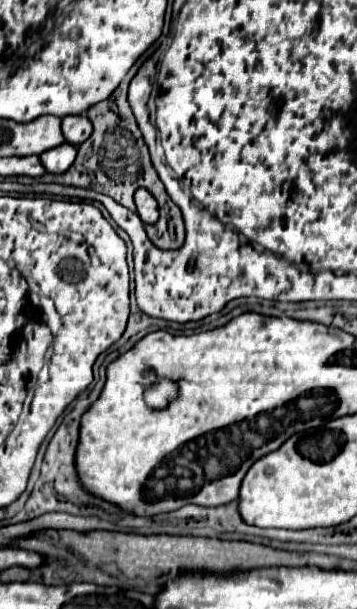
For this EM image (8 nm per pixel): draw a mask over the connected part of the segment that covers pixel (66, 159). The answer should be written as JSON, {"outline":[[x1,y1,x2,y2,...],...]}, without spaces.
{"outline":[[65,142,65,144,57,146,57,150,45,150,39,158,41,158,41,162,43,162,47,172,61,174,61,172,65,172,73,164,75,154,77,154,77,148]]}

